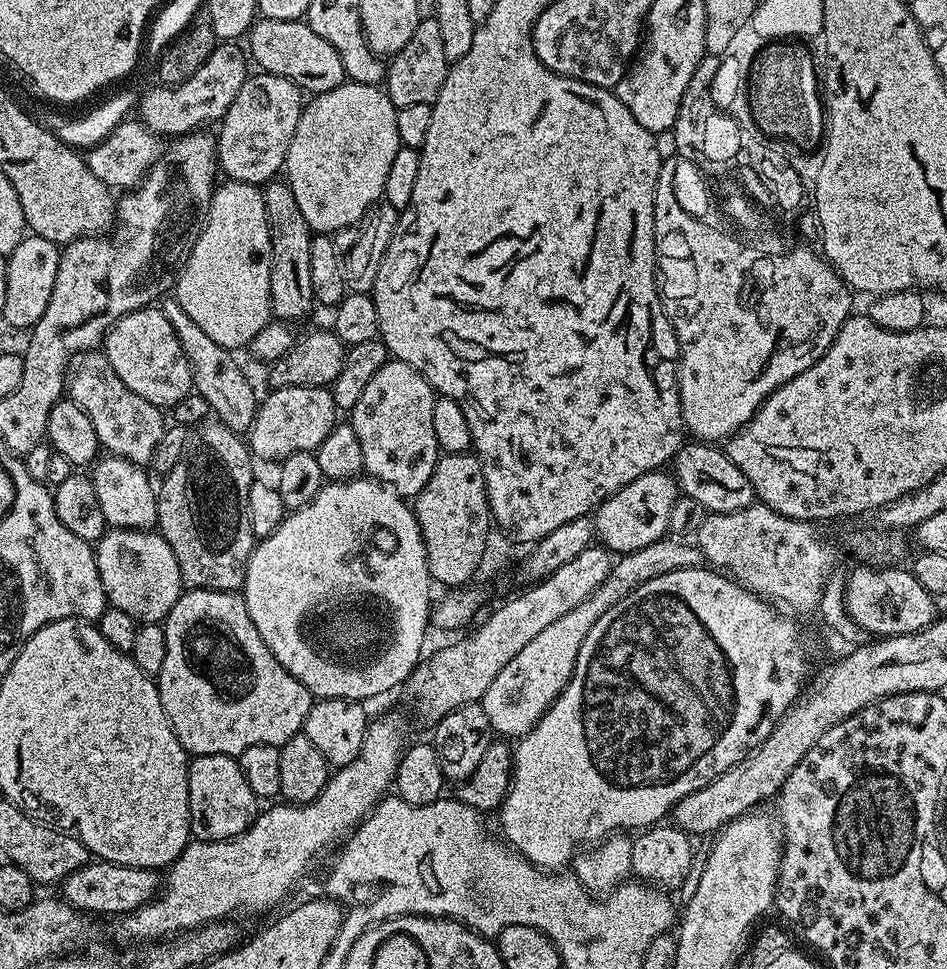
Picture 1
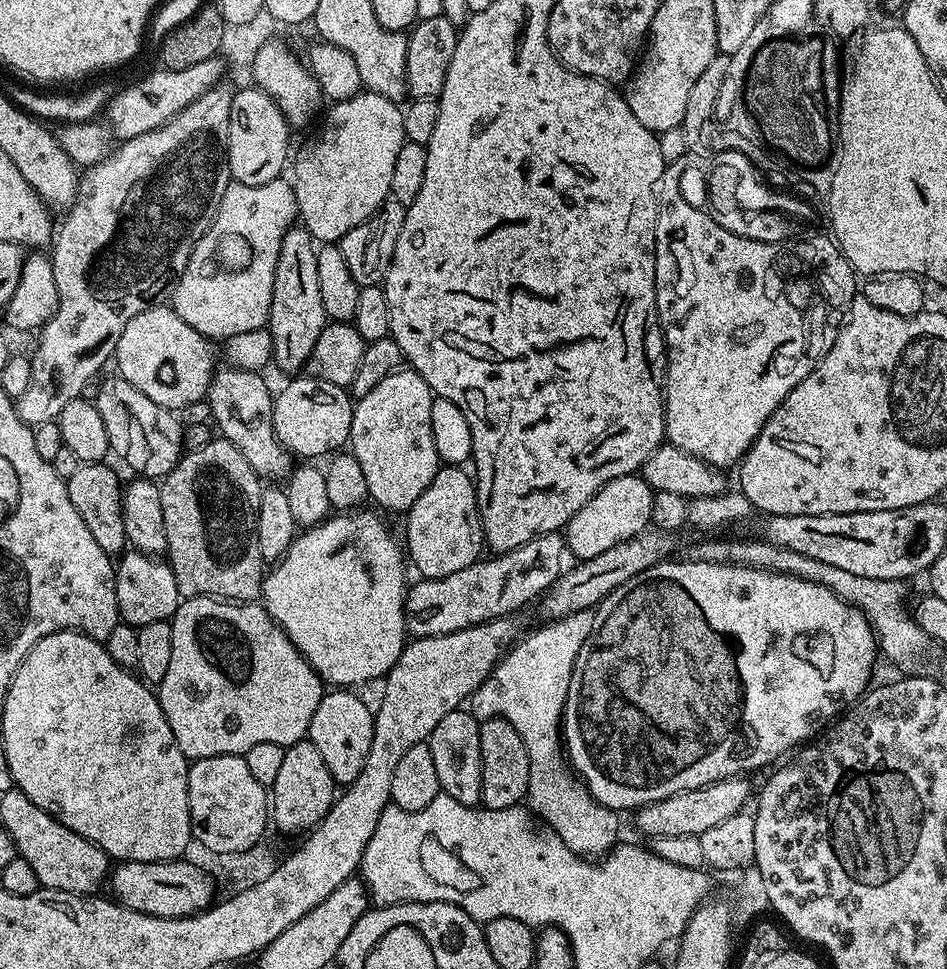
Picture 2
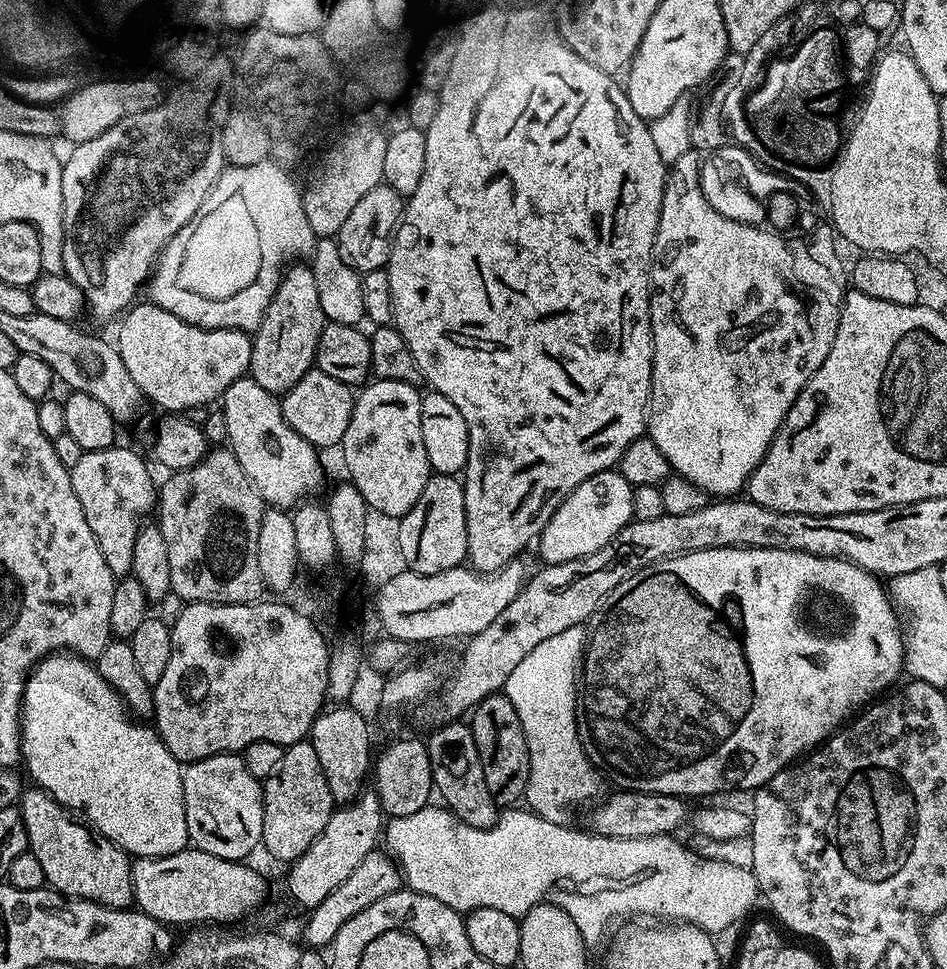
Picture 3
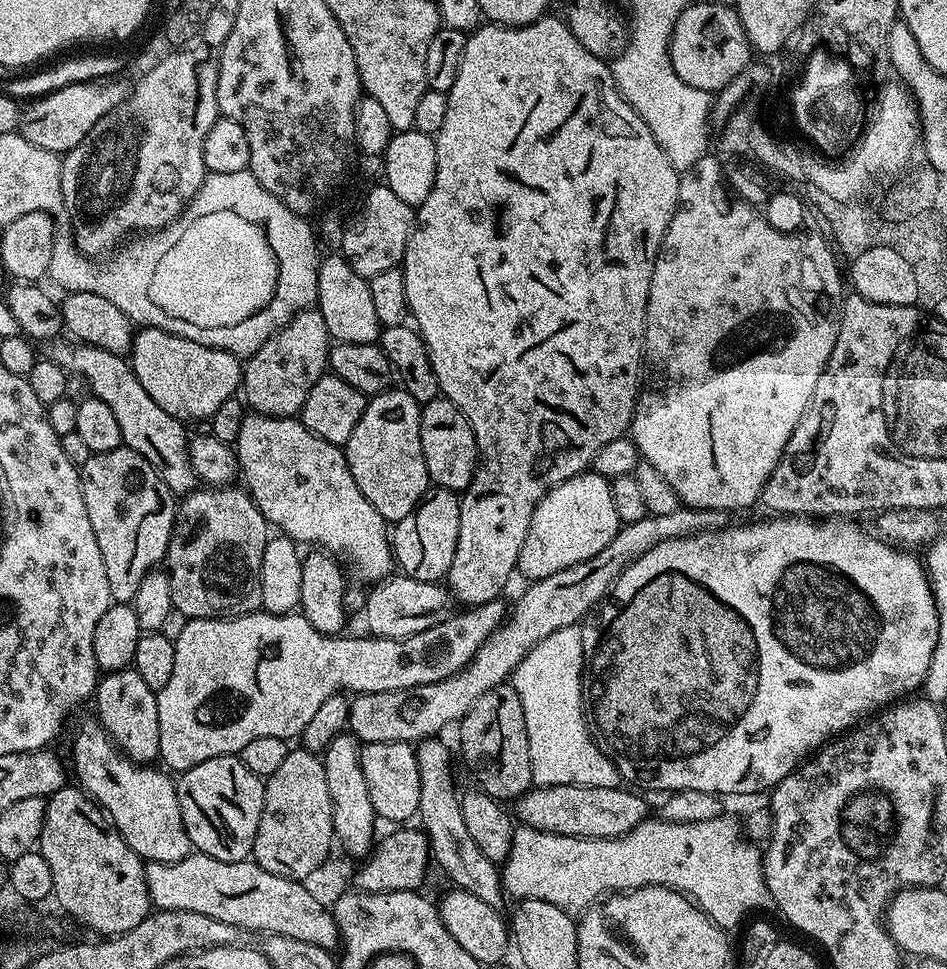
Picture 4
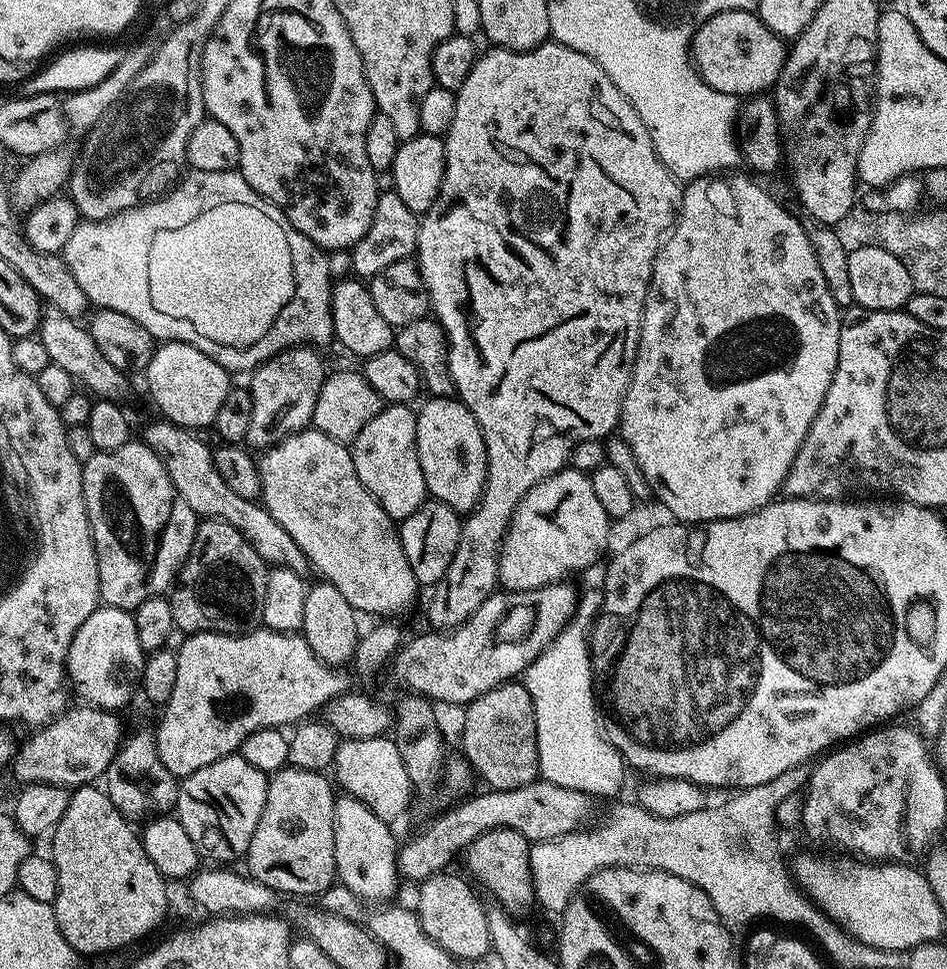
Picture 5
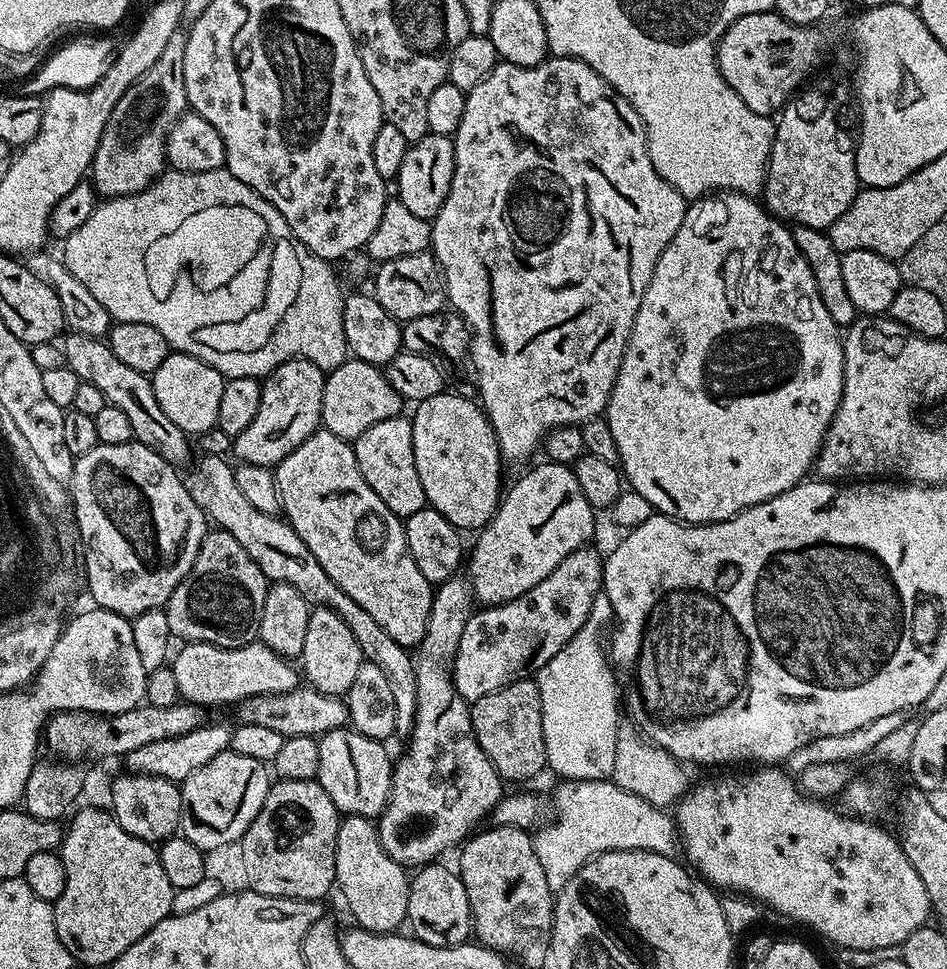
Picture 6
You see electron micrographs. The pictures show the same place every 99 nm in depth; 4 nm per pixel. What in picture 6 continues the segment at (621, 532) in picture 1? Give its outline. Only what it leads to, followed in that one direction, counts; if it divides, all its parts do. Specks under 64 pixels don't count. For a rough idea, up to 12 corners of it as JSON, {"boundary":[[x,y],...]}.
{"boundary":[[543,462],[503,493],[466,560],[505,604],[585,547],[597,513]]}

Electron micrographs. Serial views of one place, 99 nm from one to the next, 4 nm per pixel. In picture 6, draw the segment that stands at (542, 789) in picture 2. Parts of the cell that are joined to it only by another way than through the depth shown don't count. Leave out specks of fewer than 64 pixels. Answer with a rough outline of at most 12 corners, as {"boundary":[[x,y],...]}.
{"boundary":[[596,596],[534,676],[548,768],[606,780],[622,719]]}

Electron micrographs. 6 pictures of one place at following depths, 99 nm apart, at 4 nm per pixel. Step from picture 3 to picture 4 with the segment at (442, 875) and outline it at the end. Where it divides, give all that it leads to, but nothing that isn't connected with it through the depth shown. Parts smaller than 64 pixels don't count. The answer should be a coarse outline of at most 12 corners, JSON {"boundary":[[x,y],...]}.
{"boundary":[[728,814],[583,840],[517,827],[502,885],[583,914],[661,884],[731,930],[770,897]]}

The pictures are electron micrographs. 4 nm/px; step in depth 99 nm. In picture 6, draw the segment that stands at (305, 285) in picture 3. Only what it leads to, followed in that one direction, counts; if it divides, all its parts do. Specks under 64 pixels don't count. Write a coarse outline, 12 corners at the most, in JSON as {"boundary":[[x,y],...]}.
{"boundary":[[293,358],[263,377],[241,464],[275,469],[321,427],[326,373]]}

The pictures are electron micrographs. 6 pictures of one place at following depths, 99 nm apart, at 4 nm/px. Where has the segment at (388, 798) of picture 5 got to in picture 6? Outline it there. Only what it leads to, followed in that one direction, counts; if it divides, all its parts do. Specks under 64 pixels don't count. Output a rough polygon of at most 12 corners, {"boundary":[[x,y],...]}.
{"boundary":[[351,727],[319,737],[322,790],[342,814],[379,817],[393,757]]}

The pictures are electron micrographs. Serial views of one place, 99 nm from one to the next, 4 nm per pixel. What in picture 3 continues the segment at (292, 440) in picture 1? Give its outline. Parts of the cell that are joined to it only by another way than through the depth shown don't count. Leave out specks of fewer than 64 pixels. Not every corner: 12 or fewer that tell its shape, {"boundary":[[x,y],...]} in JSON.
{"boundary":[[319,370],[282,398],[284,420],[317,450],[343,445],[354,392]]}

